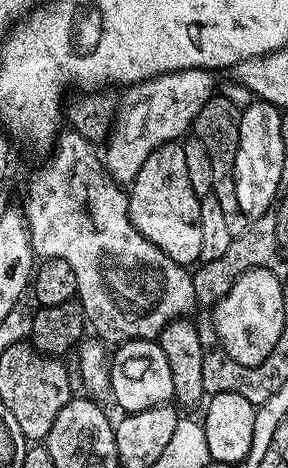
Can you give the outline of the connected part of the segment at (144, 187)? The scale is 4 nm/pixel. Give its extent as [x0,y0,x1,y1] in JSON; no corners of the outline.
[126,142,202,265]

